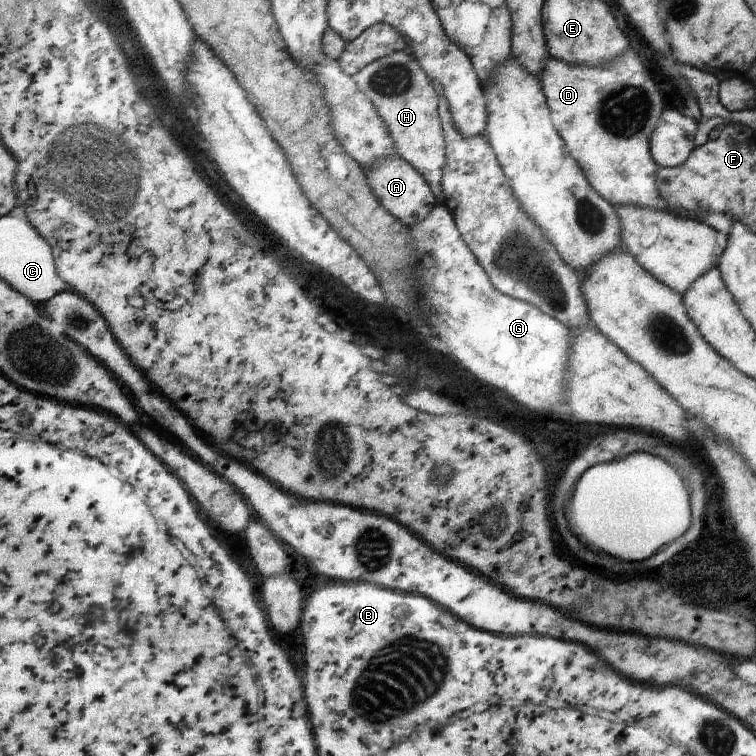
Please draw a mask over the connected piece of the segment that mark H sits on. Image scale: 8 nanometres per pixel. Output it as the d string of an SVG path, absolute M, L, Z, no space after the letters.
M398 51L366 65L352 77L384 121L397 156L409 162L422 175L436 202L444 204L441 180L446 157L445 138L437 109L439 96L419 62L411 52Z

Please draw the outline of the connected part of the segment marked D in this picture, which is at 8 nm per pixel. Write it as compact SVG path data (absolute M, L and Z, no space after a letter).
M628 48L624 56L599 65L568 64L552 56L546 57L538 78L550 109L552 124L565 142L570 156L582 168L590 186L612 206L634 205L672 212L655 185L658 165L653 161L649 142L665 106L662 93L649 71L634 49Z

